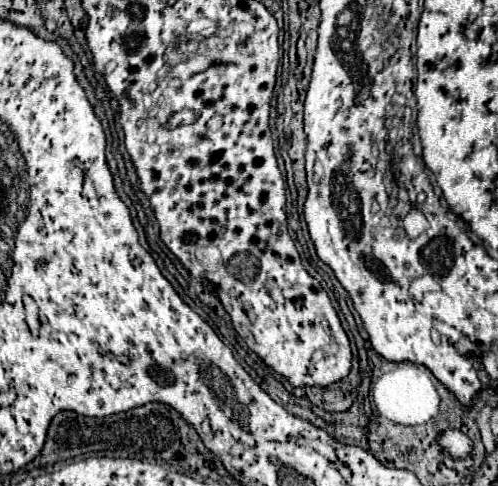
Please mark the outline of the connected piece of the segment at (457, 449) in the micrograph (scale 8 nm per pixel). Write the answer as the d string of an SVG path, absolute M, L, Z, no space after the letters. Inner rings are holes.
M454 428L442 430L438 434L438 443L443 449L444 454L448 454L454 460L466 458L472 452L472 448L474 448L472 440L468 440L466 434L462 434L460 430L454 430Z

